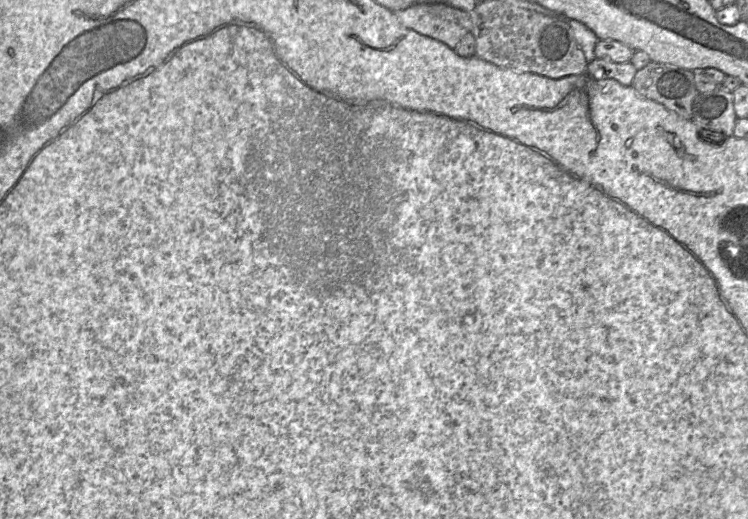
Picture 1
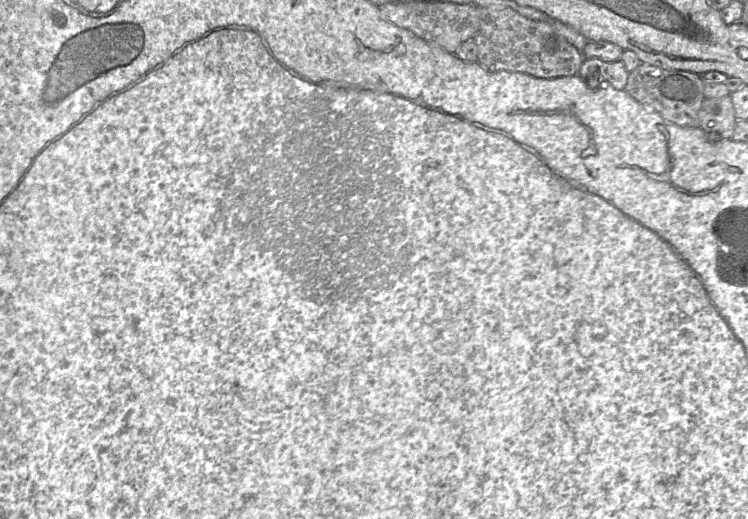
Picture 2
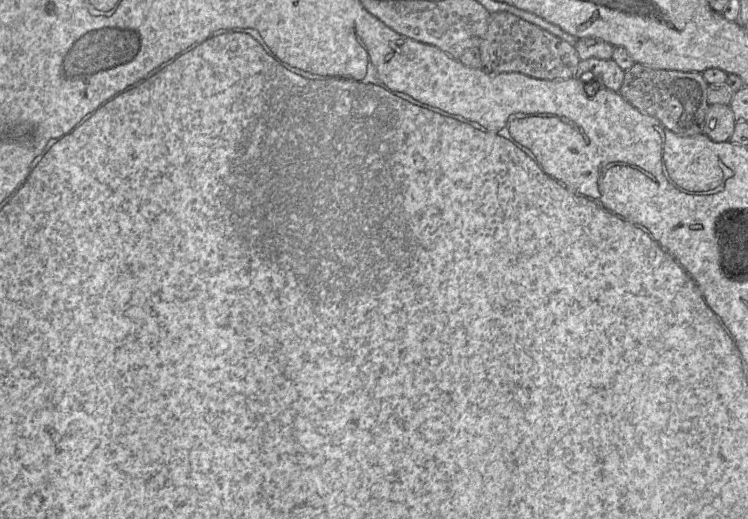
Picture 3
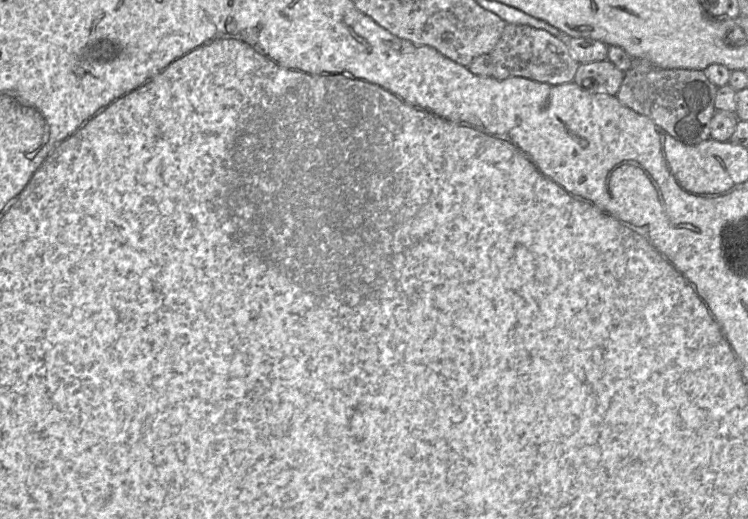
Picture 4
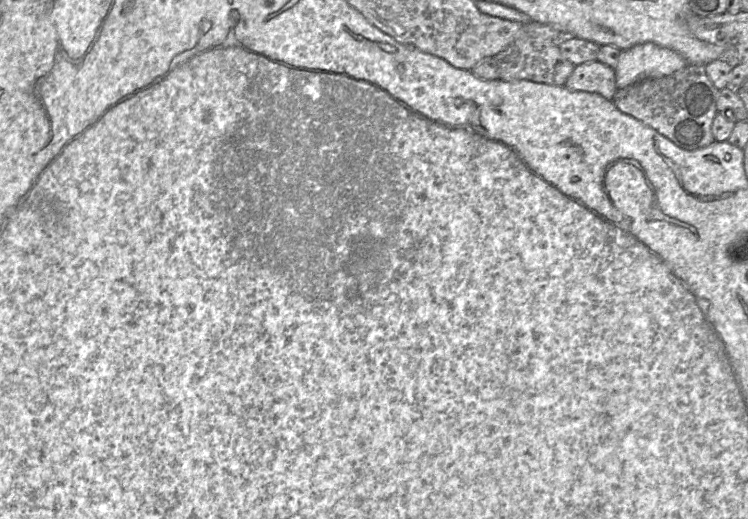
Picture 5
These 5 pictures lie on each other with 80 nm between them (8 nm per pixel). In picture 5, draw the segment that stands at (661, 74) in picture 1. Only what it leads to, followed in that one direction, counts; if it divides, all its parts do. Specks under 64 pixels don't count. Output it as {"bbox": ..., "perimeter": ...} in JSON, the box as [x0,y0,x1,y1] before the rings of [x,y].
{"bbox":[611,65,720,150],"perimeter":[[[687,65],[668,76],[641,80],[618,89],[611,101],[622,113],[653,128],[685,150],[707,147],[715,141],[712,123],[718,113],[720,90],[709,79],[705,66]]]}

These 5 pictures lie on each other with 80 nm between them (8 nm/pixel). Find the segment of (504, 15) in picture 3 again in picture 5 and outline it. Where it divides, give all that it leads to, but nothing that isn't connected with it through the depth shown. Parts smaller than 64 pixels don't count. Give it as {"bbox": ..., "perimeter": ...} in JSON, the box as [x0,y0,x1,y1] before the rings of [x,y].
{"bbox":[494,38,575,86],"perimeter":[[[520,38],[494,56],[499,67],[499,79],[507,82],[534,82],[552,86],[564,86],[575,65],[567,60],[558,45],[542,38]]]}

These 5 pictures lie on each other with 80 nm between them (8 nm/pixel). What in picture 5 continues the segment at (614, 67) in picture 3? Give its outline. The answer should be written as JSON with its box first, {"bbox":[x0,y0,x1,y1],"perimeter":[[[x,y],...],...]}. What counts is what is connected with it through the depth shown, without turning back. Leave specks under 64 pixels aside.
{"bbox":[564,61,617,101],"perimeter":[[[598,61],[575,66],[564,87],[597,94],[610,101],[617,92],[614,69]]]}

